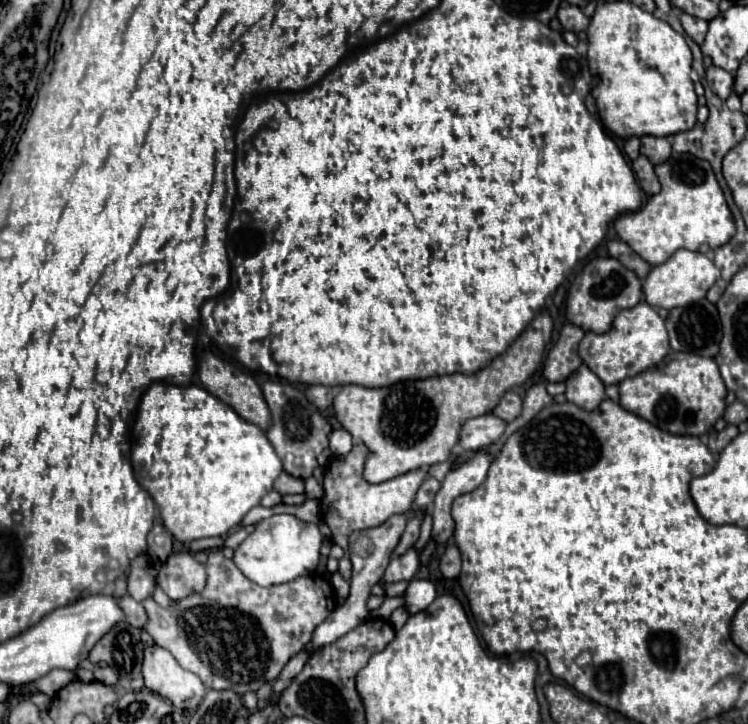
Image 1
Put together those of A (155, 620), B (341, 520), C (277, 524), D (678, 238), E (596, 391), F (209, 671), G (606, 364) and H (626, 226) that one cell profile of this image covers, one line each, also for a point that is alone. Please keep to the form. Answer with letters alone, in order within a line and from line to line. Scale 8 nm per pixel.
A F
B
C
D H
E
G

